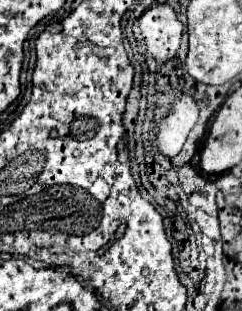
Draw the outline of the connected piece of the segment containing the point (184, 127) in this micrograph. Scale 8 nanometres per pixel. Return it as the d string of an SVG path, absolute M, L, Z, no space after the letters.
M183 97L157 125L157 143L159 143L159 151L165 157L171 159L181 151L187 139L187 133L197 123L197 113L199 113L197 103L191 97Z

